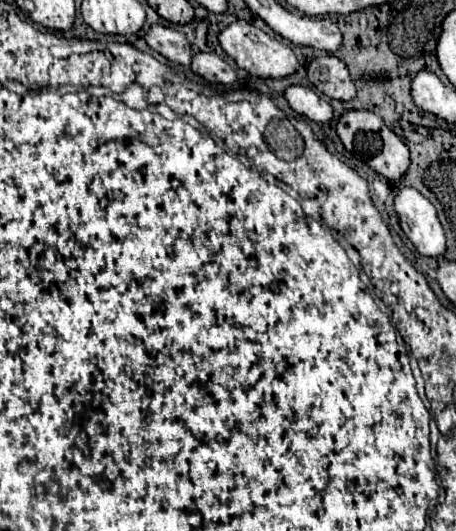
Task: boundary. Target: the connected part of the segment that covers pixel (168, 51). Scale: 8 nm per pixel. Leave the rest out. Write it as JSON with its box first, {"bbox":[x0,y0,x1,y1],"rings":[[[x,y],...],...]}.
{"bbox":[145,23,193,67],"rings":[[[155,23],[145,33],[145,41],[153,51],[161,53],[169,61],[175,61],[175,63],[181,63],[181,65],[189,67],[193,51],[191,51],[191,45],[189,45],[189,41],[185,39],[183,33]]]}

